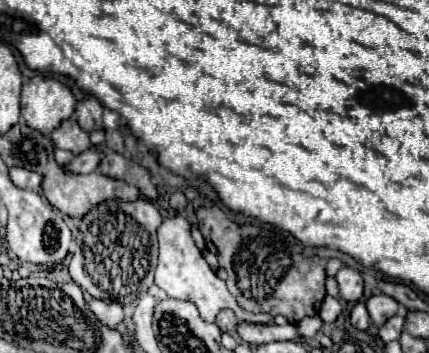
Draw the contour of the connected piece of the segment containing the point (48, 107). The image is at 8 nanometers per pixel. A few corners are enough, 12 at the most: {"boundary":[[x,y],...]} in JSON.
{"boundary":[[34,75],[22,87],[22,119],[50,135],[76,107],[68,85]]}

